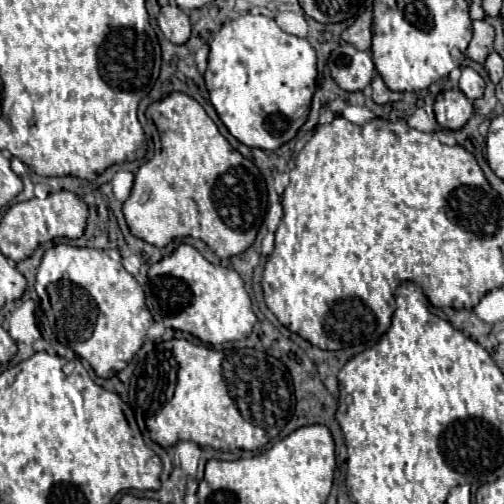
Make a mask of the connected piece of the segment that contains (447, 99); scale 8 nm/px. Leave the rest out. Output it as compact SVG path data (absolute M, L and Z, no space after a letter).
M443 91L435 99L435 117L442 129L461 129L471 113L473 105L461 91Z

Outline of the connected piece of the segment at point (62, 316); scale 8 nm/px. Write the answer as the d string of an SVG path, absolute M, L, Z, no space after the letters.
M55 245L45 251L43 261L37 269L37 281L49 281L47 295L51 299L51 307L57 319L57 337L63 345L67 345L79 357L87 359L97 377L109 379L127 367L133 355L141 349L153 317L145 305L145 293L141 285L131 273L125 271L125 267L121 265L121 255L117 251L115 255L111 255L103 249Z

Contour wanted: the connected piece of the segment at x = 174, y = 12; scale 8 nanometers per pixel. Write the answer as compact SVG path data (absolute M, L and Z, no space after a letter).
M175 3L161 7L161 11L157 15L157 23L159 23L159 29L163 31L163 35L171 43L175 43L175 45L187 43L187 39L191 35L191 21L189 21L189 15L183 13L183 9L179 9Z

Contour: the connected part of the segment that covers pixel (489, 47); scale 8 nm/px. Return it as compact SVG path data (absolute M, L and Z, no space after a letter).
M473 21L473 39L467 47L467 57L485 63L487 55L493 51L493 39L495 39L495 29L487 21Z

